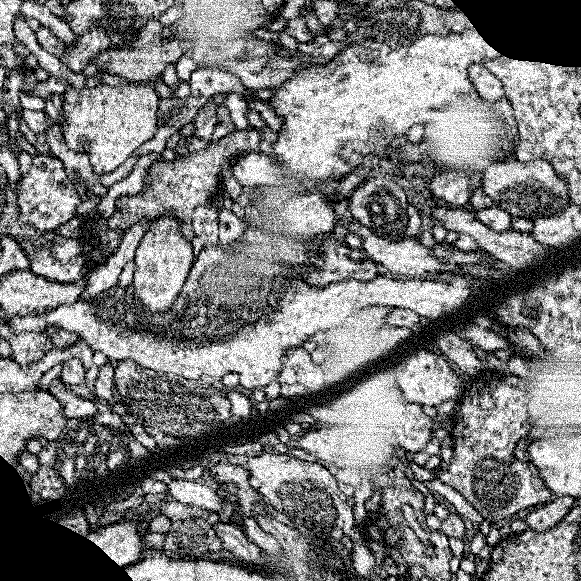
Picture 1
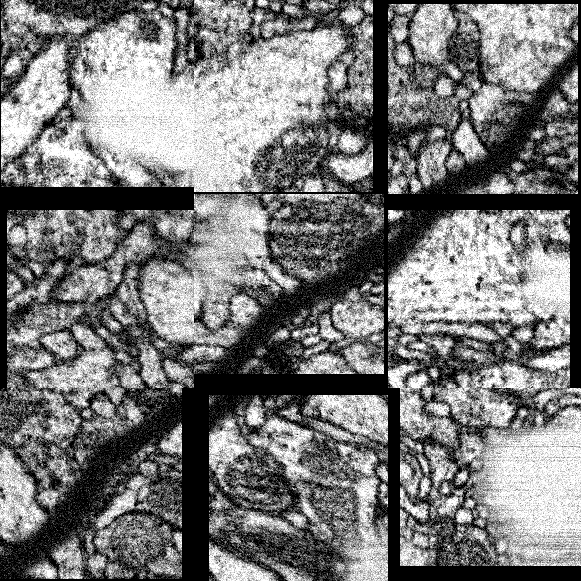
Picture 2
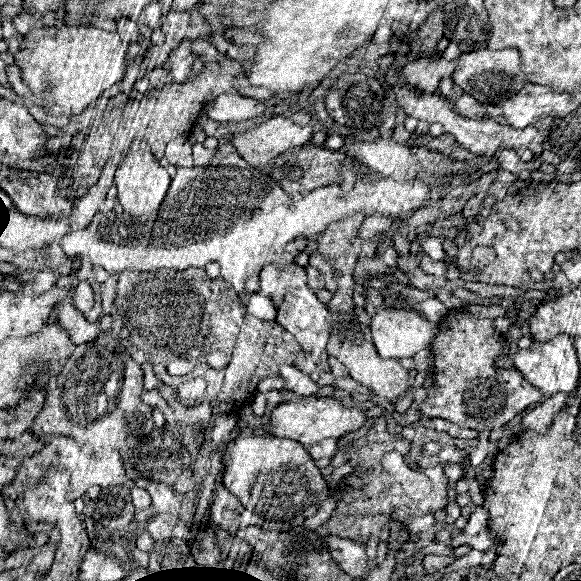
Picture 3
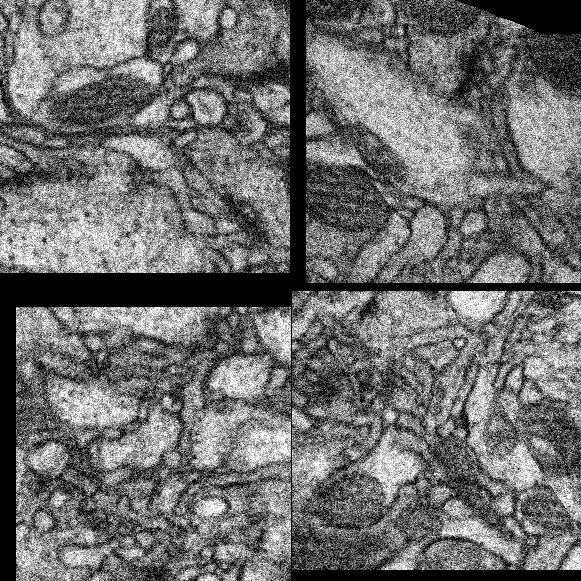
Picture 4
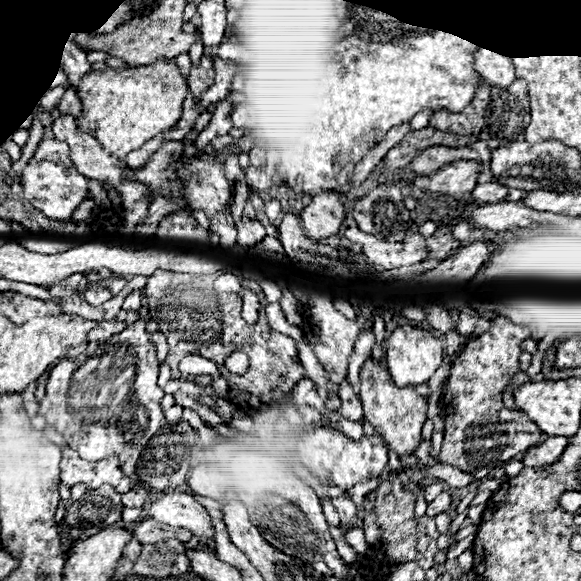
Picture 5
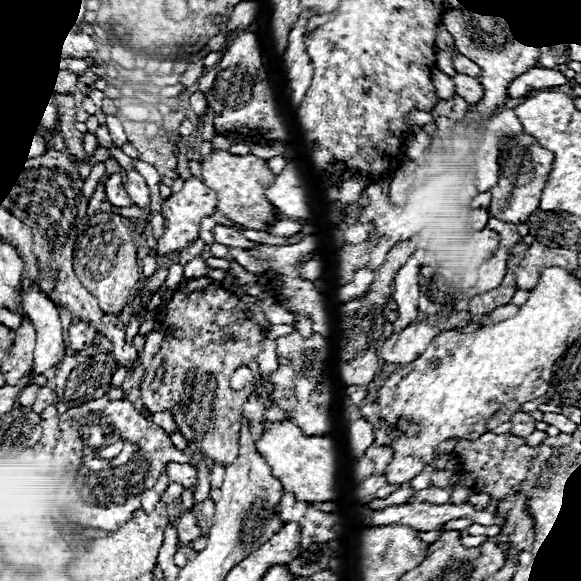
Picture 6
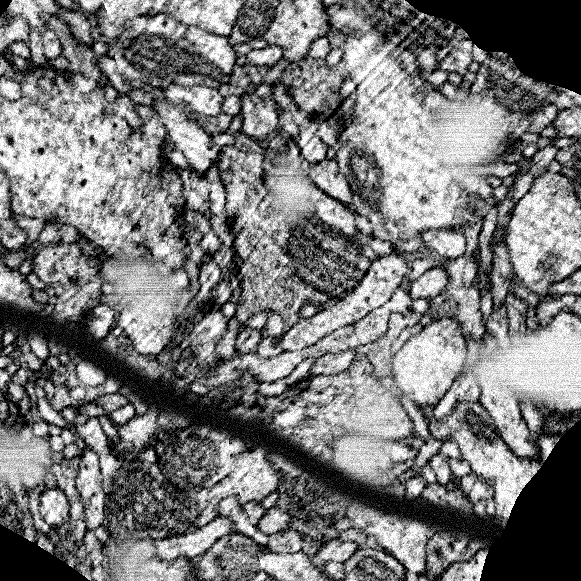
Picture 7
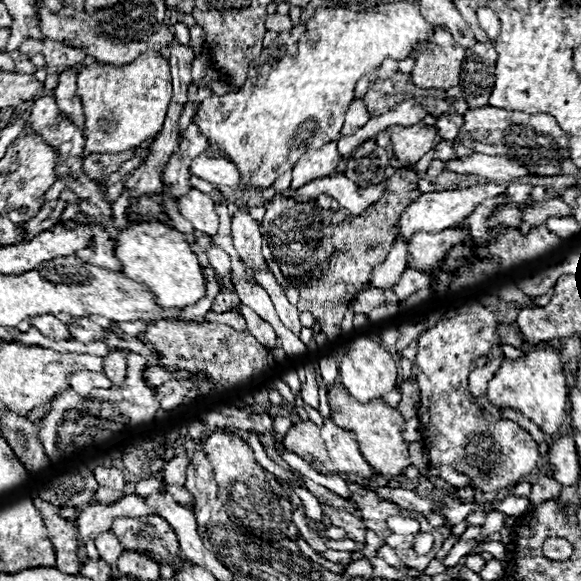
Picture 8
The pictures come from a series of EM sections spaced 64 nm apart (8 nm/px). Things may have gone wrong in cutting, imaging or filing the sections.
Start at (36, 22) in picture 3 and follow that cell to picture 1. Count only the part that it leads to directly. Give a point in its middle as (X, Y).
(53, 86)

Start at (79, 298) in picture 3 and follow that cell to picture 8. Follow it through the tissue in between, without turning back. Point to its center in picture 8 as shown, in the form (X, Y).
(51, 328)

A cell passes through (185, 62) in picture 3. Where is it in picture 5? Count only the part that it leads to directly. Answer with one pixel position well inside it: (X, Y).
(221, 125)

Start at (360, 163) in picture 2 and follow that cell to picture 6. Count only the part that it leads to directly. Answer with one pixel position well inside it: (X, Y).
(405, 346)

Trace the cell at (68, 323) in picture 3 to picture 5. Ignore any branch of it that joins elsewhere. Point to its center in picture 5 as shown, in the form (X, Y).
(107, 329)

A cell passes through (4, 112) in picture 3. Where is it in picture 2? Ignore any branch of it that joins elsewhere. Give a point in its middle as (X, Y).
(58, 177)

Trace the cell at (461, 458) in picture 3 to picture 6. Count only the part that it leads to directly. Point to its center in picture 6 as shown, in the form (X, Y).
(172, 122)

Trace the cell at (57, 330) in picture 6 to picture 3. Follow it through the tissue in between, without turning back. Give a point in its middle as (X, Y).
(162, 496)

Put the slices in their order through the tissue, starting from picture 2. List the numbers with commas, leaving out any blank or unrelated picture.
2, 4, 7, 8, 6, 5, 1, 3

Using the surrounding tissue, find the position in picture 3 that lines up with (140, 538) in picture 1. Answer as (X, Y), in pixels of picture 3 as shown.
(129, 556)

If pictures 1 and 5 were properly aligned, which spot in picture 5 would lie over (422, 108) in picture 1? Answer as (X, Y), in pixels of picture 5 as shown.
(424, 99)

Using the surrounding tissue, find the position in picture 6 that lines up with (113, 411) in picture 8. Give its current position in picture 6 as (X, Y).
(139, 462)

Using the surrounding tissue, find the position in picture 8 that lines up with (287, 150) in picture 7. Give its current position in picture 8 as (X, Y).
(368, 158)

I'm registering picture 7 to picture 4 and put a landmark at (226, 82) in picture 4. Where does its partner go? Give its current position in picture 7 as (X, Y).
(286, 106)

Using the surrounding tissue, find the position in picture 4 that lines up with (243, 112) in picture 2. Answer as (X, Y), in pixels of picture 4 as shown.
(417, 132)

